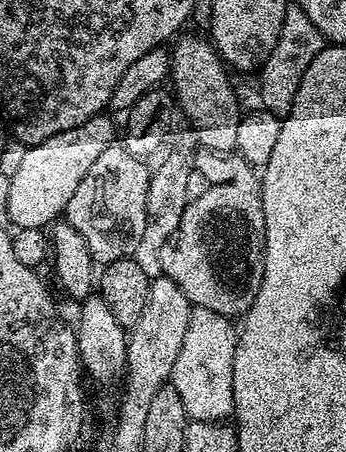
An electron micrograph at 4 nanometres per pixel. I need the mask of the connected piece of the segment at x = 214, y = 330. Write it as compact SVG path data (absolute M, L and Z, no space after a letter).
M194 308L191 320L187 322L187 334L183 337L179 358L175 358L171 383L175 390L179 390L183 410L191 414L200 414L199 418L203 422L214 420L214 414L217 413L213 412L232 413L237 334L238 329L234 321L223 314L215 314L215 310Z

